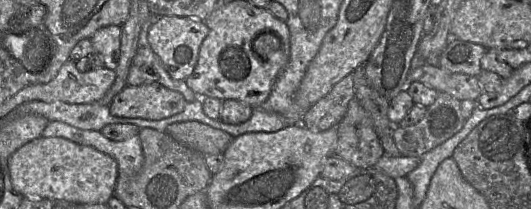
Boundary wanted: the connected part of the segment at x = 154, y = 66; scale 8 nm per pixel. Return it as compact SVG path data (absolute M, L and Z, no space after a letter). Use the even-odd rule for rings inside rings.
M155 17L147 20L140 31L137 49L132 60L127 85L138 86L147 83L158 83L174 91L180 92L186 102L194 101L198 96L187 85L185 80L171 78L161 59L153 52L148 42L148 31Z

